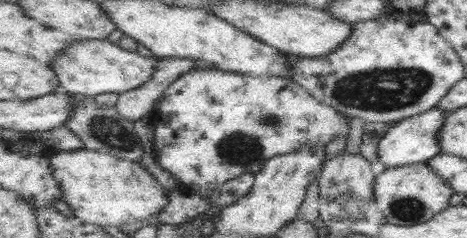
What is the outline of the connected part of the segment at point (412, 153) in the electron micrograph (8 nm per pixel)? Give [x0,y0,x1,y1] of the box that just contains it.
[378,108,450,168]

